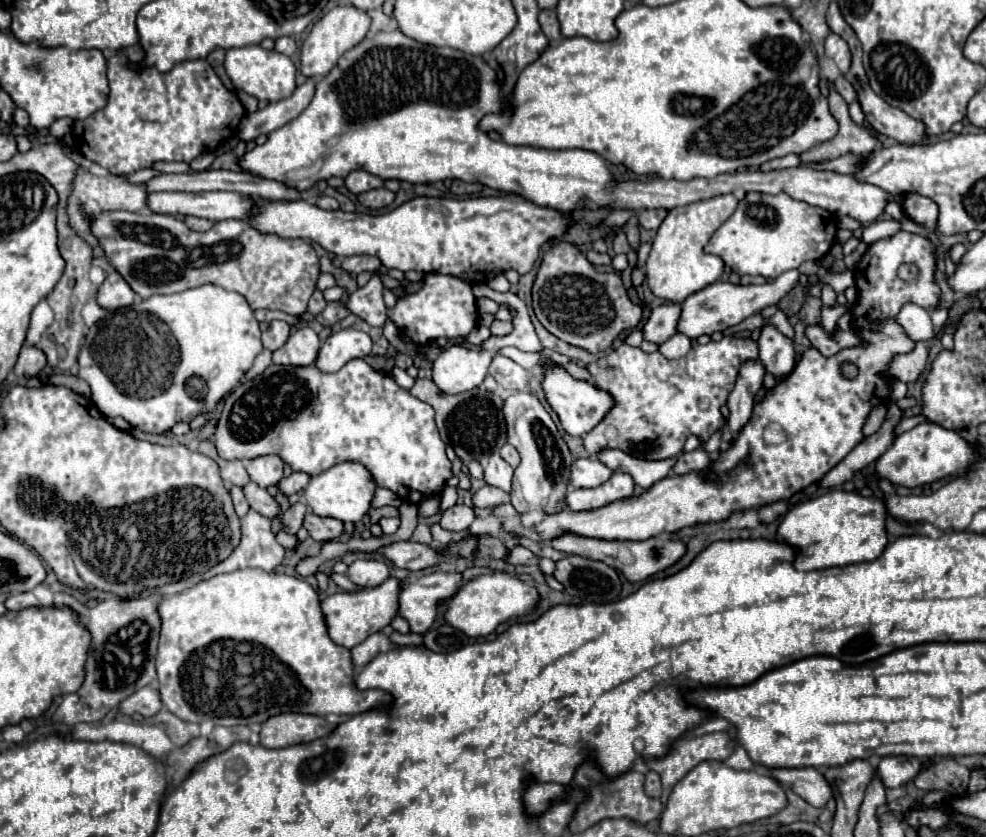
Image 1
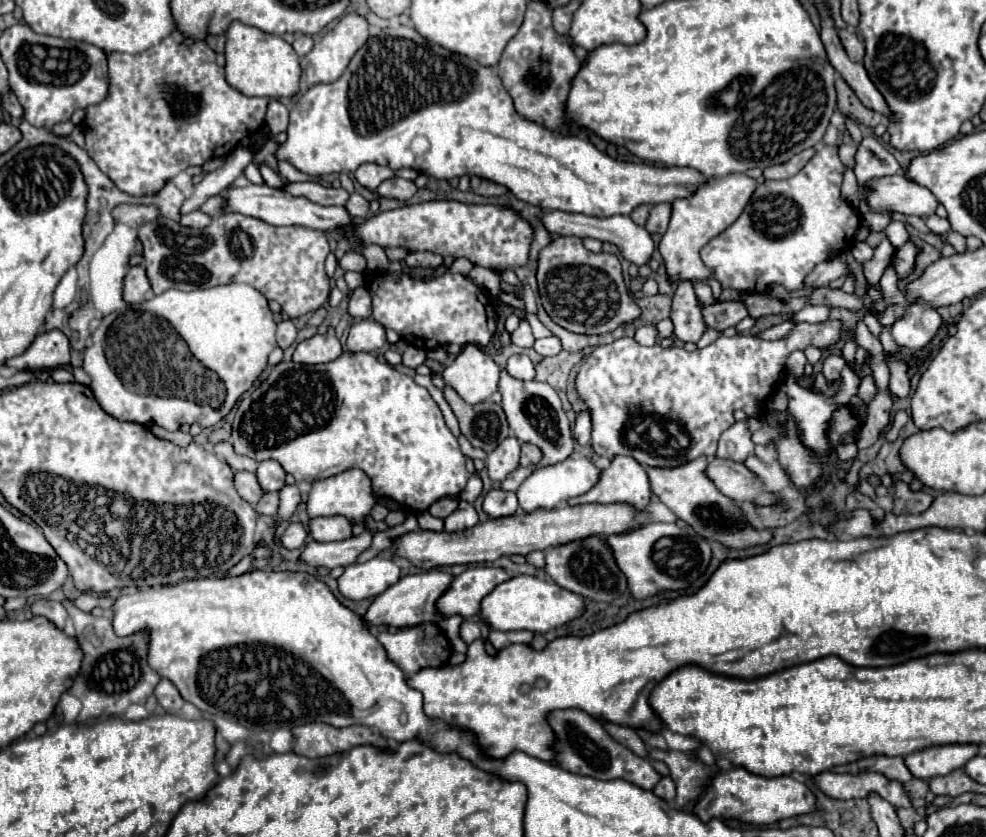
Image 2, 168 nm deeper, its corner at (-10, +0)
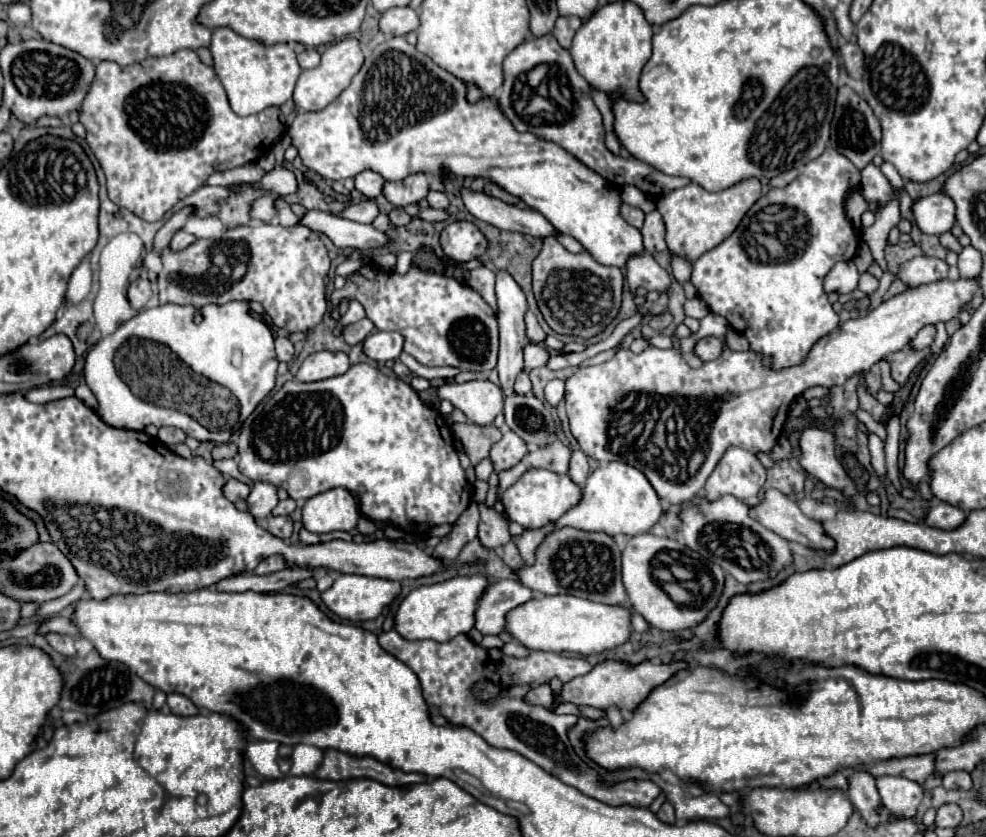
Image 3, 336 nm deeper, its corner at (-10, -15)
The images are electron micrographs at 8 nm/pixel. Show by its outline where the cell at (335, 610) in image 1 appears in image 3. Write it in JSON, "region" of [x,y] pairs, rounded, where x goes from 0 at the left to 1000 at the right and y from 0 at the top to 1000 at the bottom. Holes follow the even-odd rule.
{"region":[[[488,687],[459,689],[449,697],[429,699],[419,704],[405,723],[401,735],[401,754],[411,763],[439,763],[457,766],[461,759],[476,756],[482,744],[482,720],[488,706],[494,701],[494,692]]]}

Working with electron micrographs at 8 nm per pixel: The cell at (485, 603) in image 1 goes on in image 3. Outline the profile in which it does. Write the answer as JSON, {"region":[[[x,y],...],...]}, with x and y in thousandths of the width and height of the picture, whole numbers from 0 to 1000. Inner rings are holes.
{"region":[[[551,711],[549,716],[537,716],[530,725],[522,725],[514,735],[512,754],[537,778],[579,778],[595,785],[632,771],[638,763],[638,730],[581,711]]]}

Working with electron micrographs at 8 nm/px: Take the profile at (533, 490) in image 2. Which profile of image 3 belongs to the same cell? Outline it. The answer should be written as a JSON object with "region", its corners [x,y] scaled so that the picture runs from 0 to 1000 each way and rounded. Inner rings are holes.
{"region":[[[543,560],[543,563],[534,563],[508,594],[510,594],[512,613],[518,622],[526,625],[532,632],[547,632],[559,622],[565,622],[571,613],[583,606],[583,601],[587,601],[587,591],[591,591],[591,584],[589,579],[581,577],[577,568],[567,568],[555,560]]]}

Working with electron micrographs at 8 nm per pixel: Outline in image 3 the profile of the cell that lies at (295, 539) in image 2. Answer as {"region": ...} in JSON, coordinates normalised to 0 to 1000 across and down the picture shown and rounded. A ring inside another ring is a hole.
{"region":[[[275,663],[271,668],[267,668],[261,677],[259,677],[259,687],[273,687],[273,685],[279,685],[279,682],[285,682],[285,680],[291,680],[291,670],[287,668],[287,663]]]}

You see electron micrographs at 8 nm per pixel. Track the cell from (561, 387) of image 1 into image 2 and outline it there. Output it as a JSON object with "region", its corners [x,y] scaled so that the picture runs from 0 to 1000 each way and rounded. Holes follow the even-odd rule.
{"region":[[[589,492],[585,497],[581,521],[589,533],[595,533],[599,528],[599,497],[597,497],[597,492]]]}

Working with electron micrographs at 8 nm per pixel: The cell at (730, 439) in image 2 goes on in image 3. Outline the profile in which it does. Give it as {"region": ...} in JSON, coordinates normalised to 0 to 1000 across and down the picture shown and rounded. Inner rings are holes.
{"region":[[[739,534],[717,572],[713,589],[719,599],[725,599],[737,589],[747,596],[762,599],[768,594],[774,579],[776,558],[772,556],[772,551],[758,536]]]}

